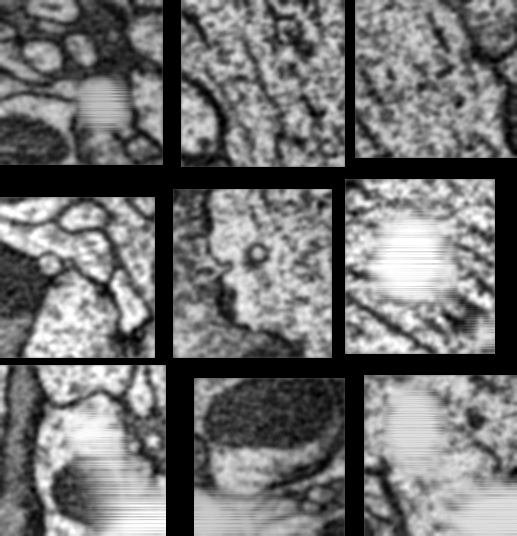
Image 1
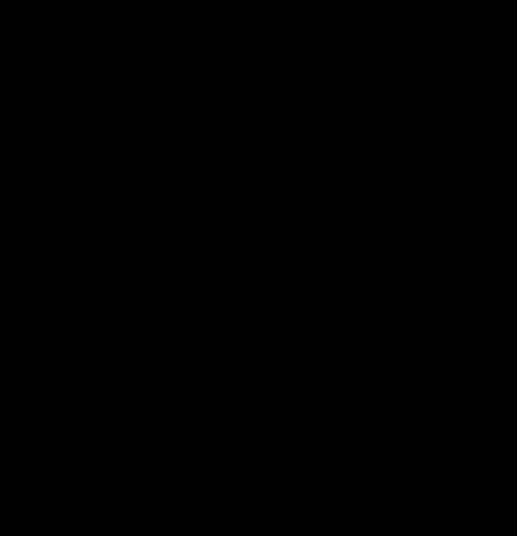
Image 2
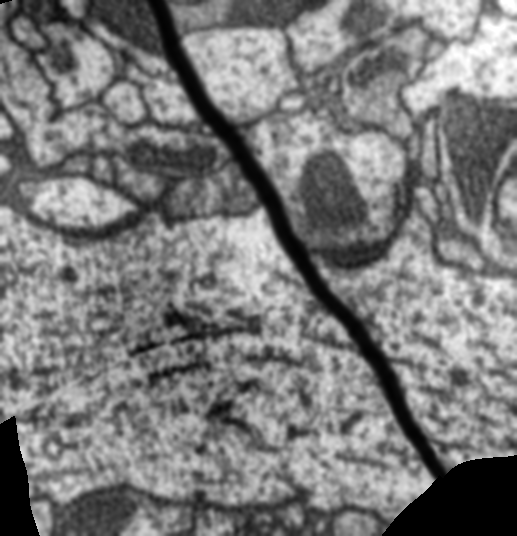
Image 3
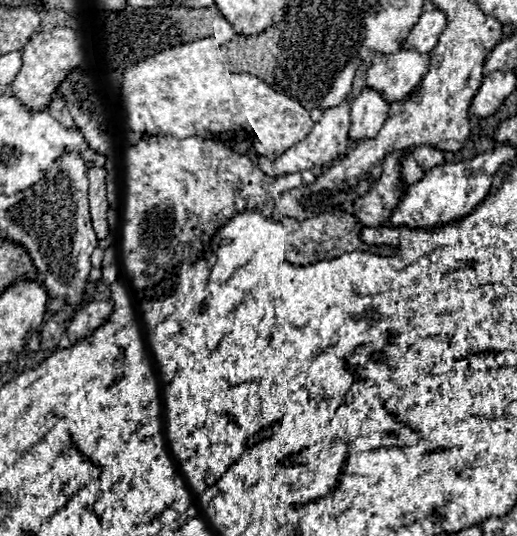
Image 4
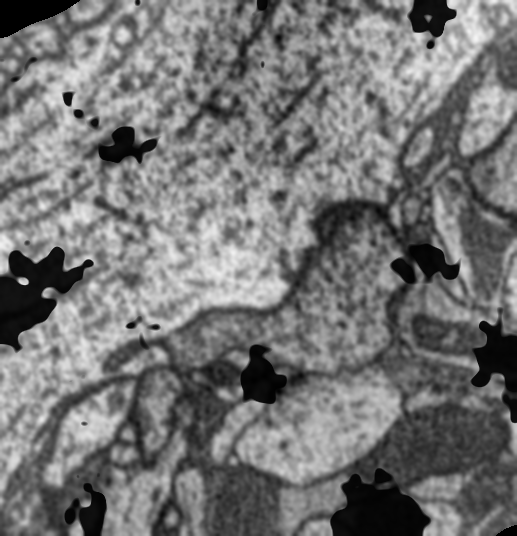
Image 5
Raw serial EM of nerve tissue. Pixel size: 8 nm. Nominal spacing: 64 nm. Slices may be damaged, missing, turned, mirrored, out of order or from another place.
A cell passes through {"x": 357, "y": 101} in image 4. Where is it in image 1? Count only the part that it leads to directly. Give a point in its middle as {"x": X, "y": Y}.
{"x": 83, "y": 216}

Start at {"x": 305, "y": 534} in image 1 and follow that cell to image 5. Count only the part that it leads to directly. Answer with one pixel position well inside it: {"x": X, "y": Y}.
{"x": 480, "y": 242}

